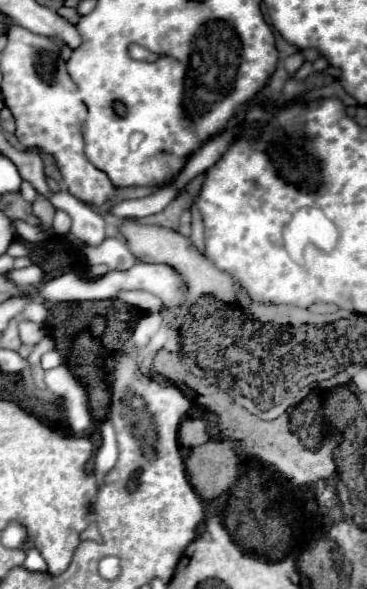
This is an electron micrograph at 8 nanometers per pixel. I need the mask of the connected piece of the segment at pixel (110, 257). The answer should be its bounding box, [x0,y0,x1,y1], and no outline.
[83,238,137,270]

